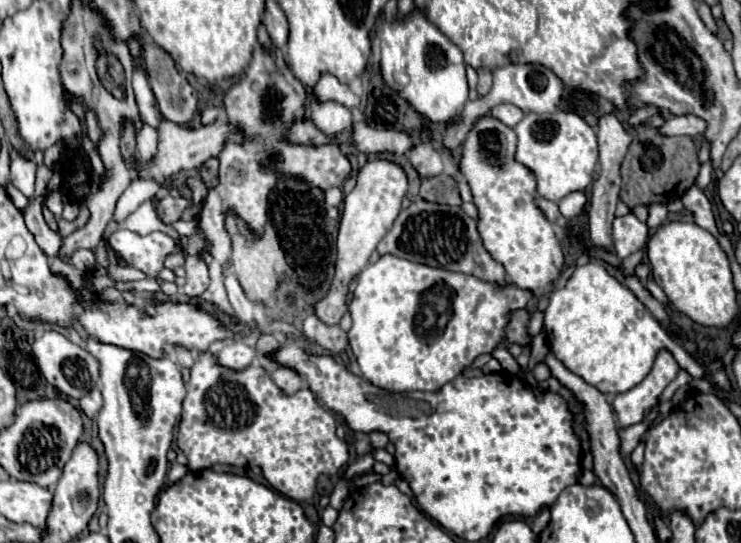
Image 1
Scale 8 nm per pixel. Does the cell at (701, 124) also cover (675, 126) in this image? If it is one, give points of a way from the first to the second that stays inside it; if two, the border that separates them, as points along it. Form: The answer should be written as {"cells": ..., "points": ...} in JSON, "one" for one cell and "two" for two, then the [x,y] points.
{"cells":"one","points":[[688,129]]}

